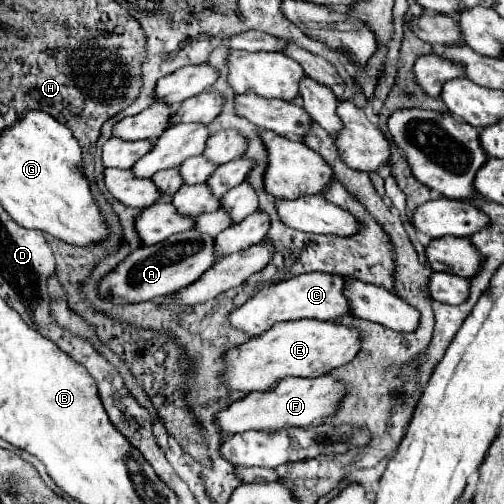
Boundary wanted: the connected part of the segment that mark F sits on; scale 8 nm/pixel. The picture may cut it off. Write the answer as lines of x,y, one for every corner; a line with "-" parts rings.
286,377
274,389
268,391
252,391
246,397
232,401
228,407
220,409
214,415
214,425
222,435
236,435
242,431
276,431
286,427
300,427
308,429
310,425
318,423
324,415
332,413
336,403
346,395
344,383
334,381
332,377
314,377
314,379
300,379
300,377

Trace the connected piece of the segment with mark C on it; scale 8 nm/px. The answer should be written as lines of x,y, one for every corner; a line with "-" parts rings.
304,273
260,289
252,299
248,299
244,305
228,313
228,323
230,327
244,331
248,335
260,335
264,333
264,329
270,329
278,321
298,321
298,319
330,321
346,313
348,313
348,305
346,305
346,297
342,295
340,275

